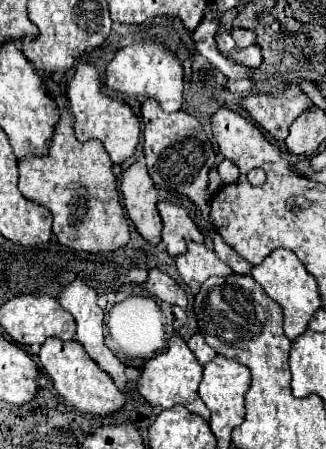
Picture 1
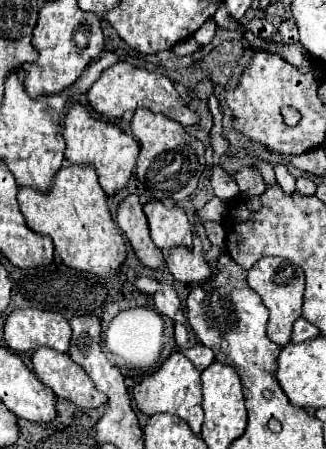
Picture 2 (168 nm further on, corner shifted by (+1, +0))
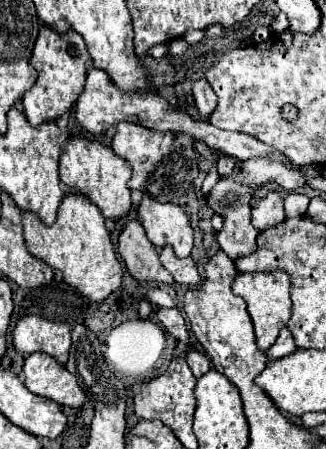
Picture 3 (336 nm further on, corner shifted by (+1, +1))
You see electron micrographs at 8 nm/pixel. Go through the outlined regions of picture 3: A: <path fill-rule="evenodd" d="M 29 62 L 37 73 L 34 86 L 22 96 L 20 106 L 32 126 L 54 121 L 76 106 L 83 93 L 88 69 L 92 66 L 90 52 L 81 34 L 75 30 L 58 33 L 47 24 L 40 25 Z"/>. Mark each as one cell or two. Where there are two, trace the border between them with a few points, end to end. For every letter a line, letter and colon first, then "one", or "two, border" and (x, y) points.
A: one

